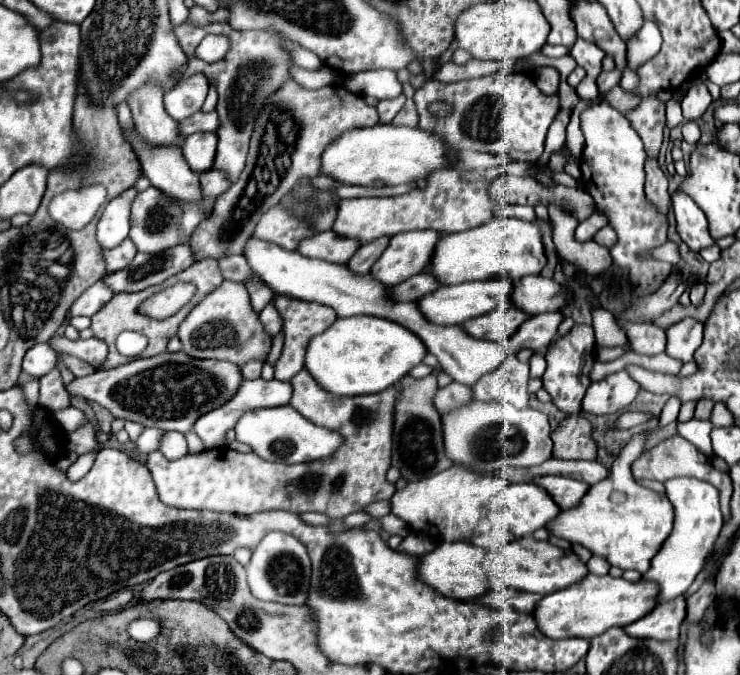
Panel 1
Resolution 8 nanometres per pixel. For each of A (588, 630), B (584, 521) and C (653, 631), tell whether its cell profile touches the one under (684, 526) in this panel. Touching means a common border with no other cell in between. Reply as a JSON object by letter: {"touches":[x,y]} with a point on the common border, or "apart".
{"A":{"touches":[656,585]},"B":{"touches":[669,533]},"C":{"touches":[671,599]}}

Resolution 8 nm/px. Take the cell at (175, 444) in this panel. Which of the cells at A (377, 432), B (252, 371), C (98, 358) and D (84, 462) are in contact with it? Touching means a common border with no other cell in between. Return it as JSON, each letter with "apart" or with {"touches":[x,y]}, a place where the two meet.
{"A":{"touches":[171,459]},"B":"apart","C":"apart","D":"apart"}

